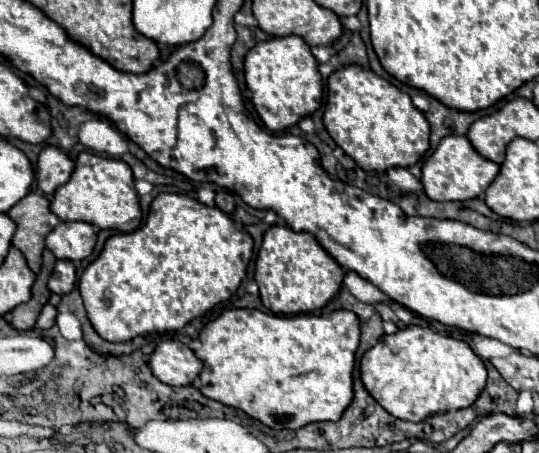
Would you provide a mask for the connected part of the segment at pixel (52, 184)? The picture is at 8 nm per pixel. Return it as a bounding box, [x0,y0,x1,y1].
[37,146,73,194]

